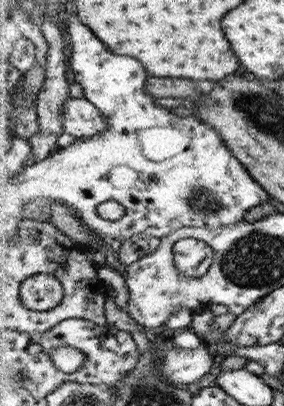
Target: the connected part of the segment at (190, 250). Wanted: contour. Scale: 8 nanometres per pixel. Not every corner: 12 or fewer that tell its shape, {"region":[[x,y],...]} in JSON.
{"region":[[184,239],[175,247],[178,271],[190,279],[209,274],[216,250]]}

